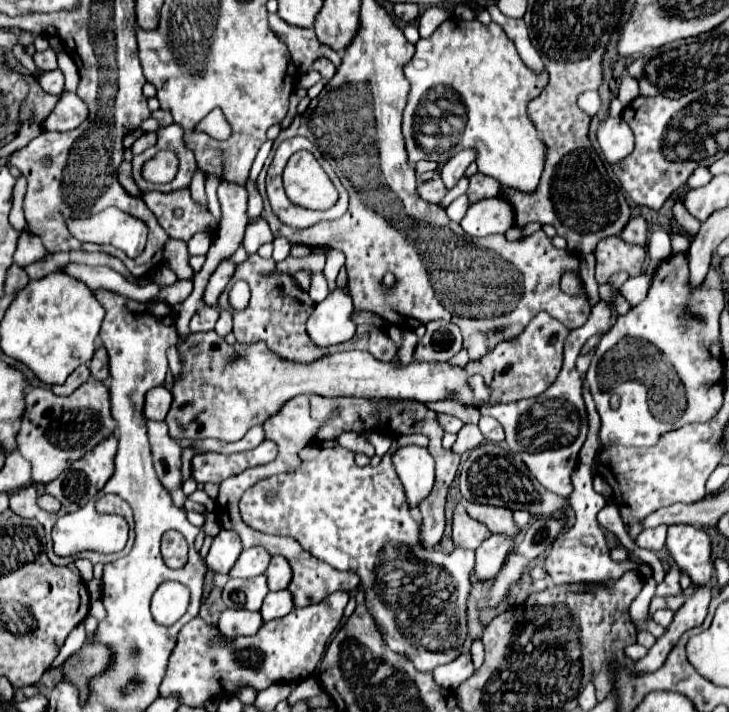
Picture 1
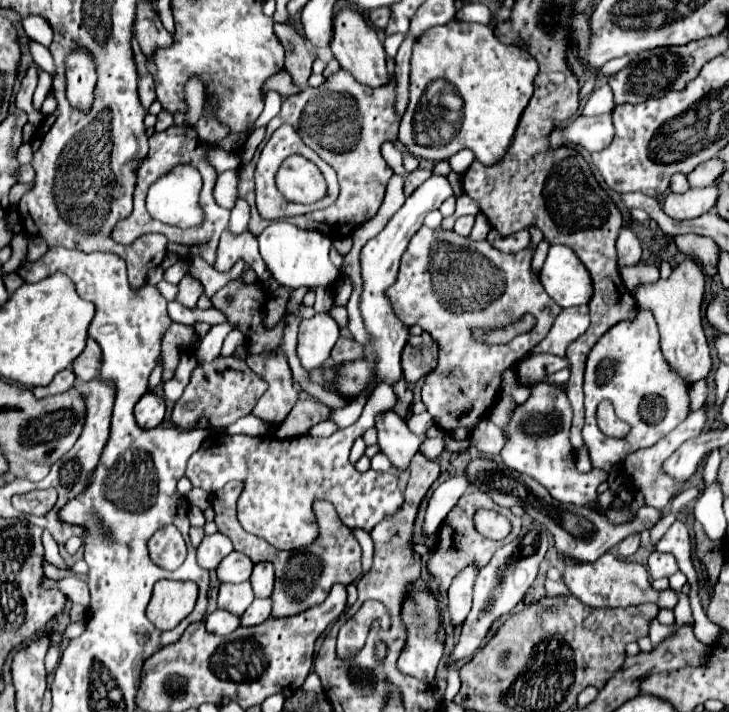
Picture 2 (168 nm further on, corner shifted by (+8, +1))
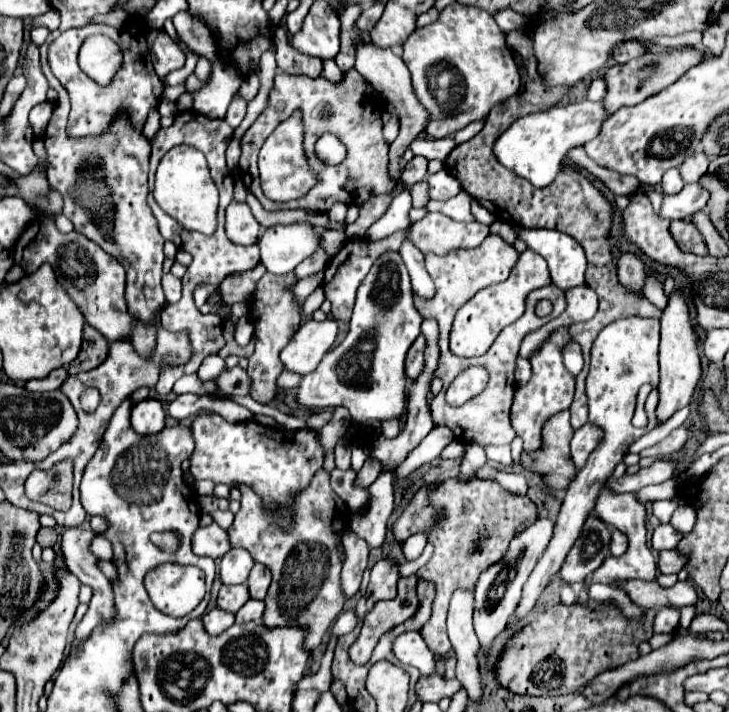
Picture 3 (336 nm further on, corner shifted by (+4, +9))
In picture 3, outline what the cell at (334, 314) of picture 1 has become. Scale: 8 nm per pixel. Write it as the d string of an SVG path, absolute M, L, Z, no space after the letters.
M334 319L324 321L304 321L290 343L282 349L280 361L286 371L306 375L312 373L322 357L330 351L338 333L338 323Z

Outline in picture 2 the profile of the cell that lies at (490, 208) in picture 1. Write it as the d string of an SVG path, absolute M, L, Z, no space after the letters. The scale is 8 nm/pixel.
M464 215L464 217L460 217L458 221L456 221L456 225L454 225L454 231L458 233L458 235L470 235L470 231L472 231L472 227L474 227L474 217L472 215Z

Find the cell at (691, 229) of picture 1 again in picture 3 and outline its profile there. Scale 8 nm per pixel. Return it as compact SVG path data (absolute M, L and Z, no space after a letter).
M672 221L670 223L670 235L674 237L676 245L682 251L690 251L690 253L696 253L696 255L708 253L702 235L698 233L698 229L690 221Z

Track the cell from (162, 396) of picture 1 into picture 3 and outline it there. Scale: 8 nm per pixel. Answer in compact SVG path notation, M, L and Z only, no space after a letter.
M144 399L132 407L130 423L138 435L150 435L150 433L158 433L164 429L164 419L166 419L166 413L160 401Z

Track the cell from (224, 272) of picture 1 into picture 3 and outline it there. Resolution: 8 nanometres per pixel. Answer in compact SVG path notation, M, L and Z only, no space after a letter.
M232 201L226 209L226 233L234 243L252 245L258 241L260 223L254 219L248 203Z

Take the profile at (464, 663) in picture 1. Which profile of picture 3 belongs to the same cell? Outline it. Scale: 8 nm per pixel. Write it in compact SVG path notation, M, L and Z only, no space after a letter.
M538 519L532 527L528 527L518 537L514 537L514 541L510 543L508 555L502 561L498 561L496 565L492 565L488 571L484 571L480 575L478 585L476 585L474 629L476 629L476 635L478 635L482 647L490 647L492 641L496 639L496 635L500 635L506 629L510 615L514 613L514 609L520 601L522 585L526 583L526 579L528 579L530 571L534 569L538 557L544 553L546 545L550 543L552 529L554 529L554 523L550 519Z

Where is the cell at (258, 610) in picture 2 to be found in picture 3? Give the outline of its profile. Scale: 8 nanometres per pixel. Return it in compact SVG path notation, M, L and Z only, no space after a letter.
M250 599L246 605L242 605L242 609L236 613L236 623L242 621L256 621L260 619L264 613L264 603L258 599Z

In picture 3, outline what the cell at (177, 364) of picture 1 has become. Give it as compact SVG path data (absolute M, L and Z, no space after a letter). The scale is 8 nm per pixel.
M196 373L192 375L184 375L182 379L178 379L174 383L174 393L182 395L182 393L200 393L200 395L208 395L208 383L202 383Z

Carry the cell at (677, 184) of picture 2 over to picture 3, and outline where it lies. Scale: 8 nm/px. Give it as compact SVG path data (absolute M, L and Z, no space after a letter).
M676 167L670 169L670 171L664 175L664 179L662 179L662 193L664 193L664 195L678 193L678 191L682 191L682 187L684 187L684 181L682 181L678 169L676 169Z

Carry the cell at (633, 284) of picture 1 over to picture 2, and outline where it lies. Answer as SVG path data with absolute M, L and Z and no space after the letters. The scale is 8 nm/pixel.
M686 257L682 263L676 265L676 269L672 271L668 279L644 283L632 291L636 305L650 309L656 317L656 323L660 329L660 345L662 345L662 353L666 361L670 363L672 369L676 369L690 383L704 379L712 369L712 355L706 343L702 315L700 315L700 305L704 299L704 285L706 281L704 281L702 267L694 259Z

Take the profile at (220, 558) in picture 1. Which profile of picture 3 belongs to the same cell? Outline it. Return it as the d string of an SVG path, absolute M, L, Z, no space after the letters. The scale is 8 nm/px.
M216 523L198 527L192 537L192 551L196 555L204 555L204 557L212 557L212 559L224 557L230 551L228 533L222 527L218 527Z

